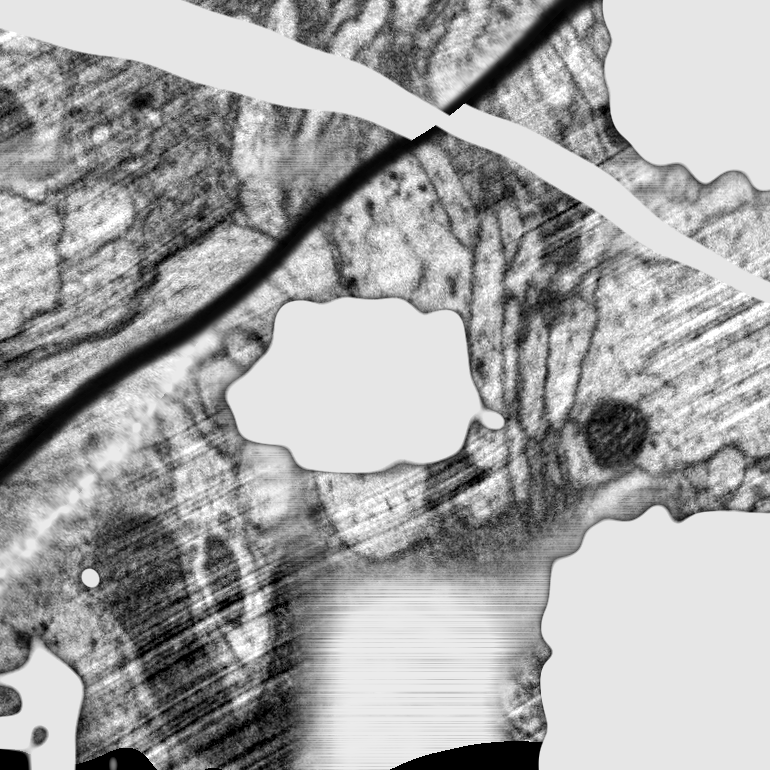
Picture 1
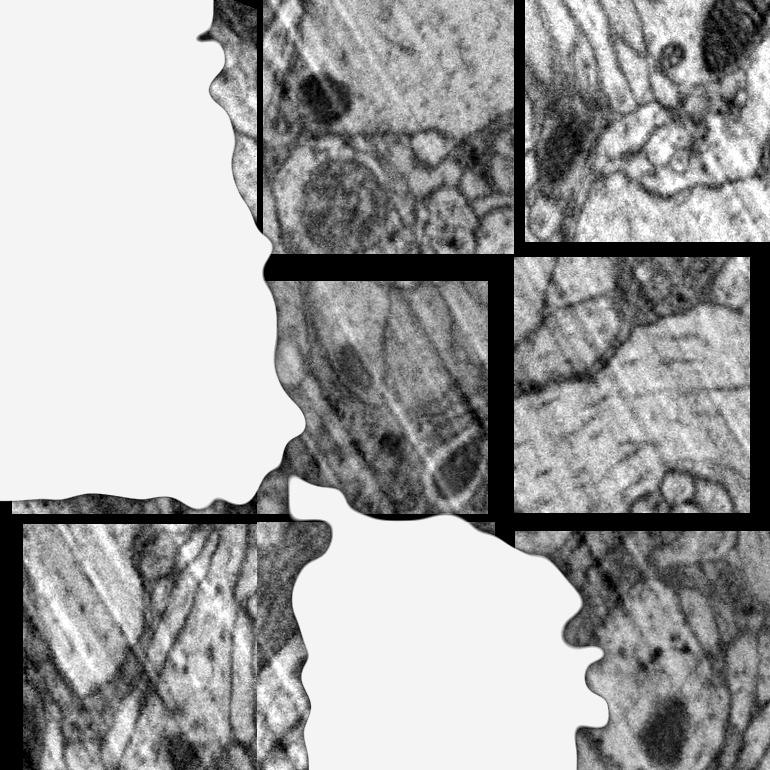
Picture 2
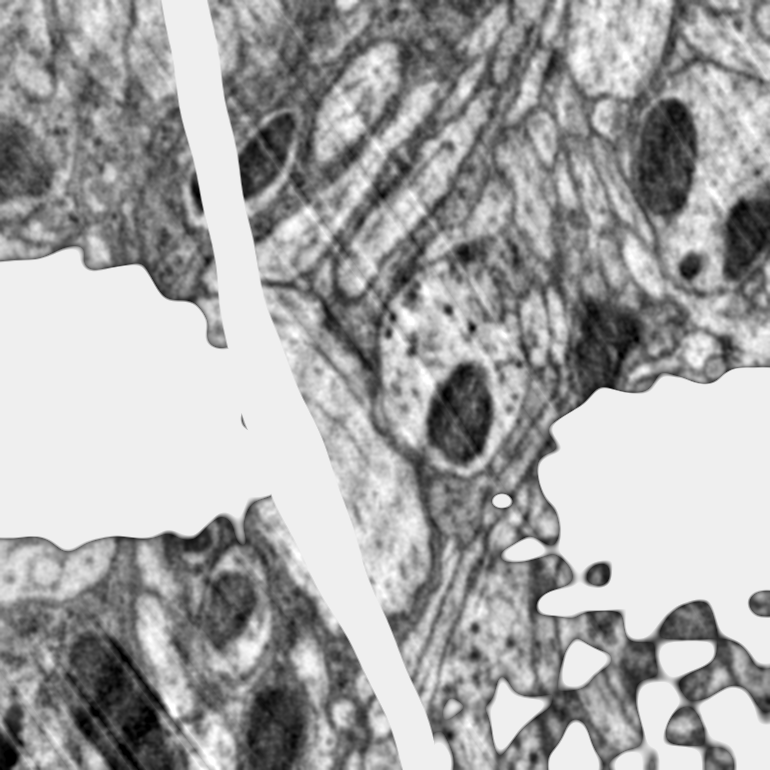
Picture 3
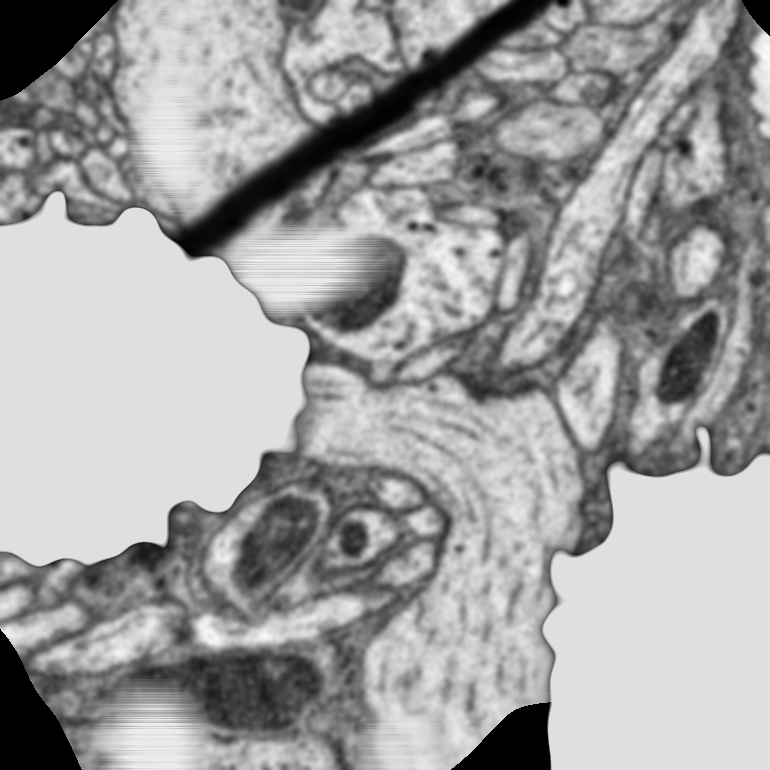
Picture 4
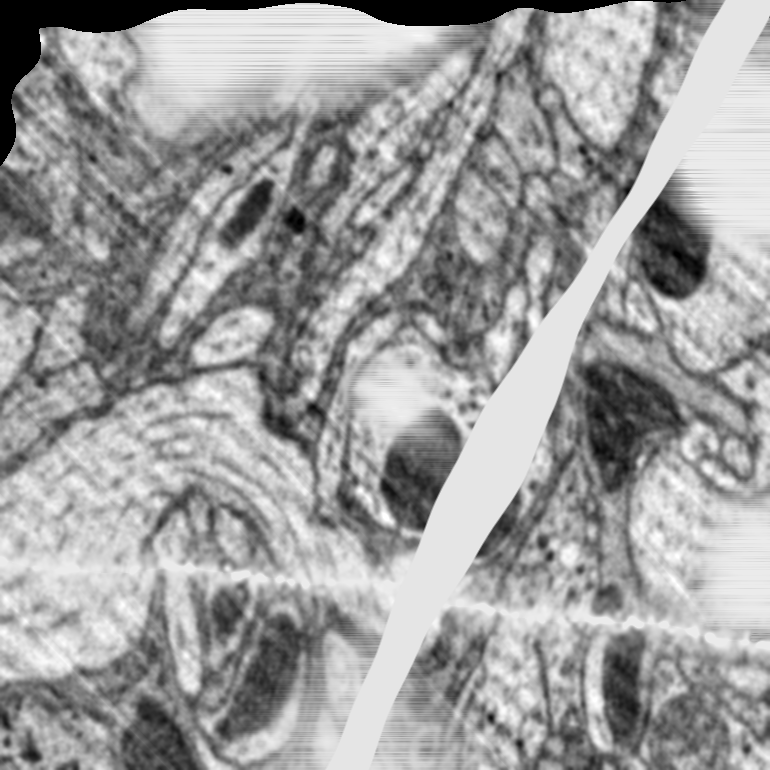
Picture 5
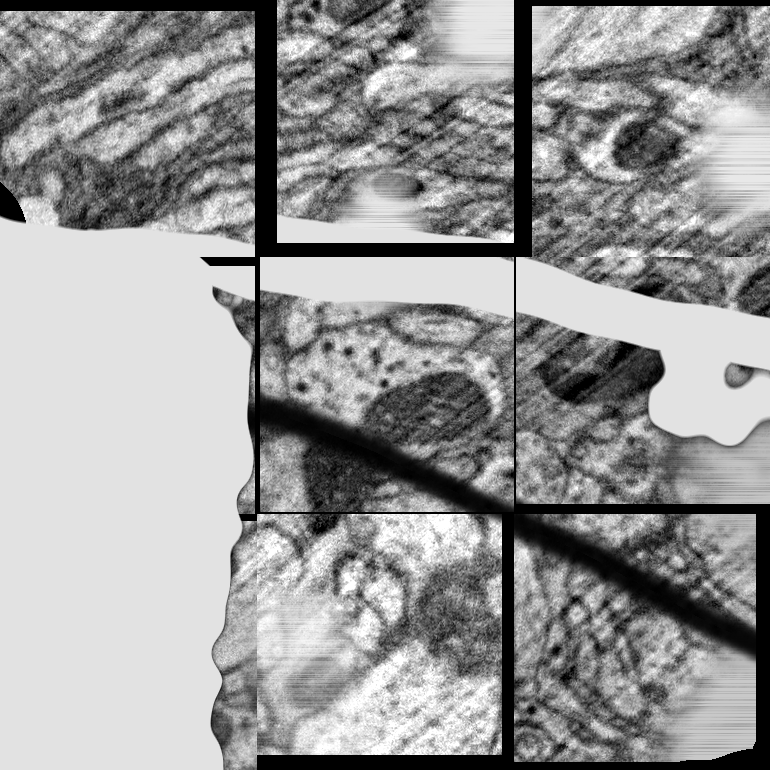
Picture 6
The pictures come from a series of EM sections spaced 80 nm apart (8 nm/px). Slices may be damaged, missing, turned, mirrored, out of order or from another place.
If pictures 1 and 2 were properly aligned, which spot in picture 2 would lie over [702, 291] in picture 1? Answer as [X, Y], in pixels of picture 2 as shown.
[683, 231]

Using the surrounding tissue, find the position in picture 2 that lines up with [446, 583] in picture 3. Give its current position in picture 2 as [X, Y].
[145, 635]

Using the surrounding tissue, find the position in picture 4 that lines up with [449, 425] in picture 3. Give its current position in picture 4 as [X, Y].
[348, 299]

